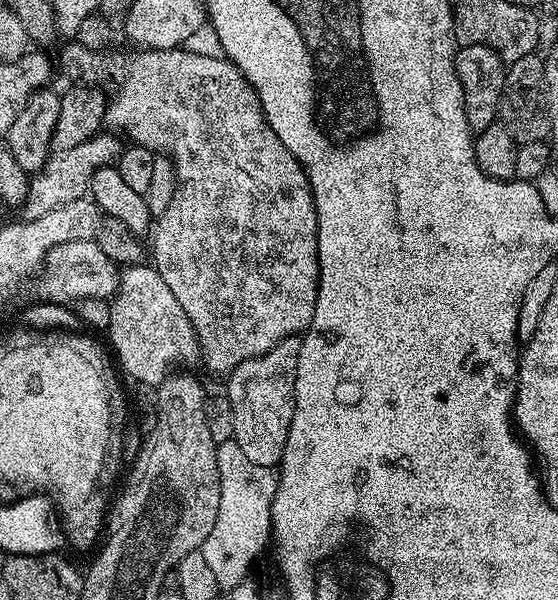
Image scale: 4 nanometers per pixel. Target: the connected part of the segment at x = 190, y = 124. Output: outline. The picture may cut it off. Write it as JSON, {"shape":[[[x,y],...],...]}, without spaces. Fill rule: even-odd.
{"shape":[[[184,46],[161,52],[140,50],[135,54],[137,56],[132,56],[125,62],[124,69],[120,72],[120,81],[117,82],[112,96],[110,92],[110,99],[104,110],[104,124],[112,127],[109,129],[113,133],[123,134],[125,137],[128,135],[132,144],[141,144],[143,148],[150,148],[157,154],[170,154],[179,181],[178,191],[174,211],[162,213],[155,221],[154,231],[151,233],[153,236],[150,256],[151,259],[152,256],[156,259],[154,267],[158,274],[162,274],[162,282],[170,286],[170,292],[174,294],[174,298],[178,298],[182,310],[186,310],[186,318],[190,318],[194,326],[196,337],[200,339],[203,367],[208,367],[210,371],[217,372],[220,378],[224,378],[242,362],[266,354],[266,350],[278,346],[278,342],[282,342],[287,336],[300,336],[312,325],[318,298],[316,288],[320,285],[320,263],[316,237],[316,207],[310,182],[294,154],[290,154],[290,150],[286,150],[286,146],[278,142],[274,130],[270,130],[260,105],[260,96],[252,89],[248,79],[232,65],[231,60],[202,58],[200,54],[189,52]]]}

